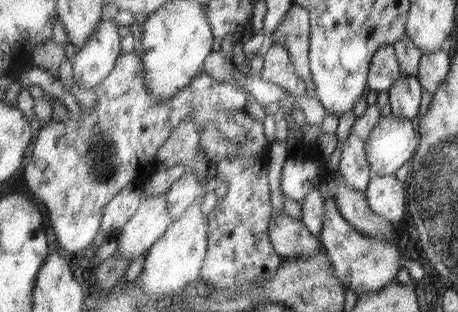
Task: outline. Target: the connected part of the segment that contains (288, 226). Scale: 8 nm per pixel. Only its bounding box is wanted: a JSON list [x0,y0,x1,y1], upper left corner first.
[270,211,324,259]

